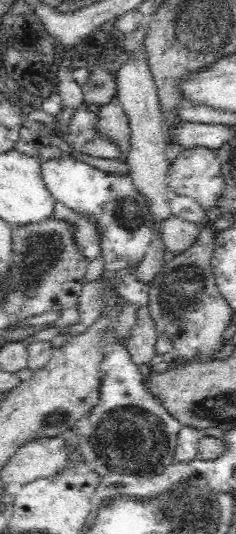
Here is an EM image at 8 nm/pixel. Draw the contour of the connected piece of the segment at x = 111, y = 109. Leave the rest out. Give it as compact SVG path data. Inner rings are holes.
M117 97L105 103L98 112L99 123L97 129L107 137L112 137L120 145L124 152L123 157L118 160L125 163L126 153L130 149L131 130L129 120L125 115L121 103Z

